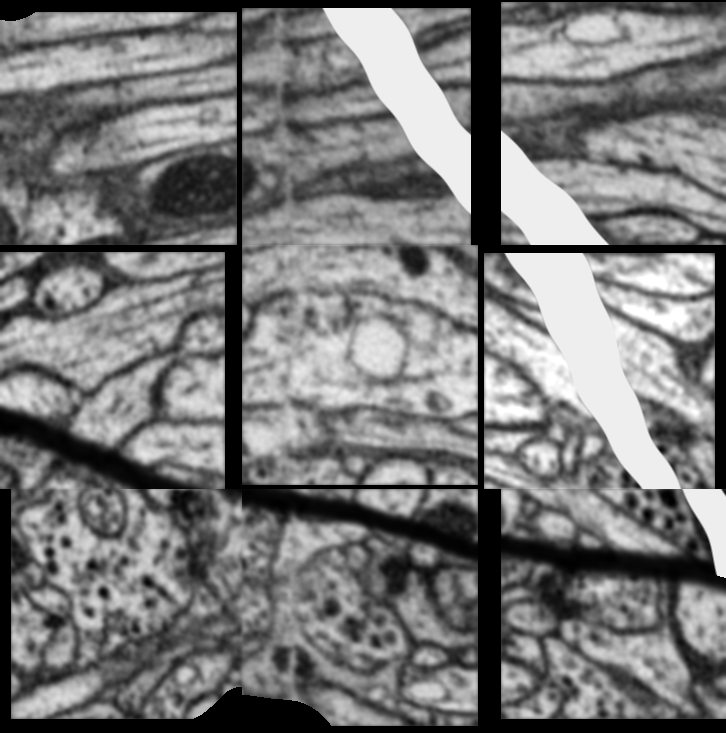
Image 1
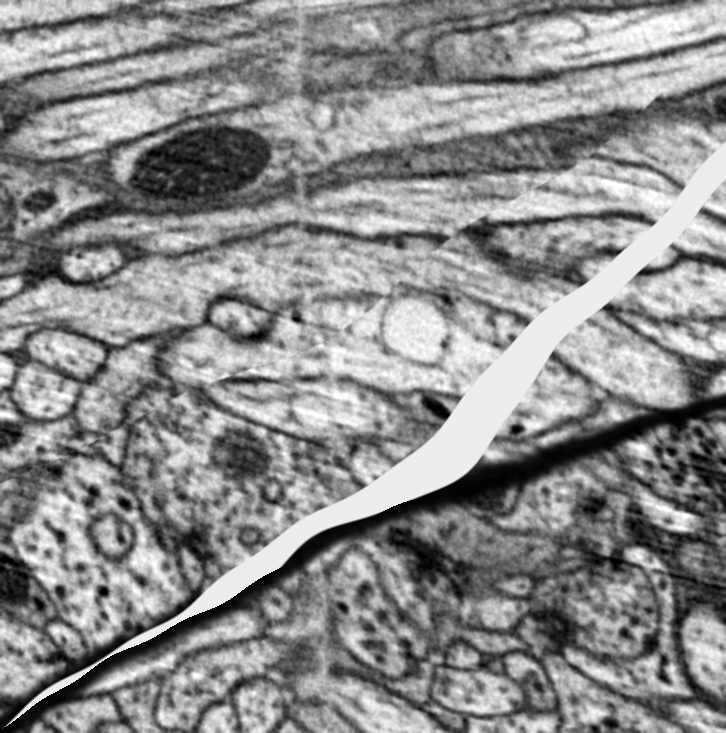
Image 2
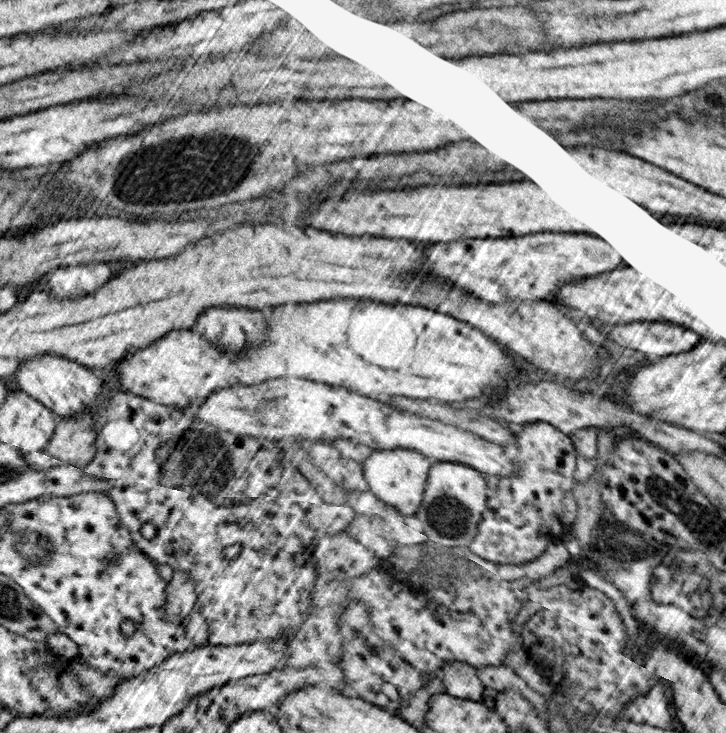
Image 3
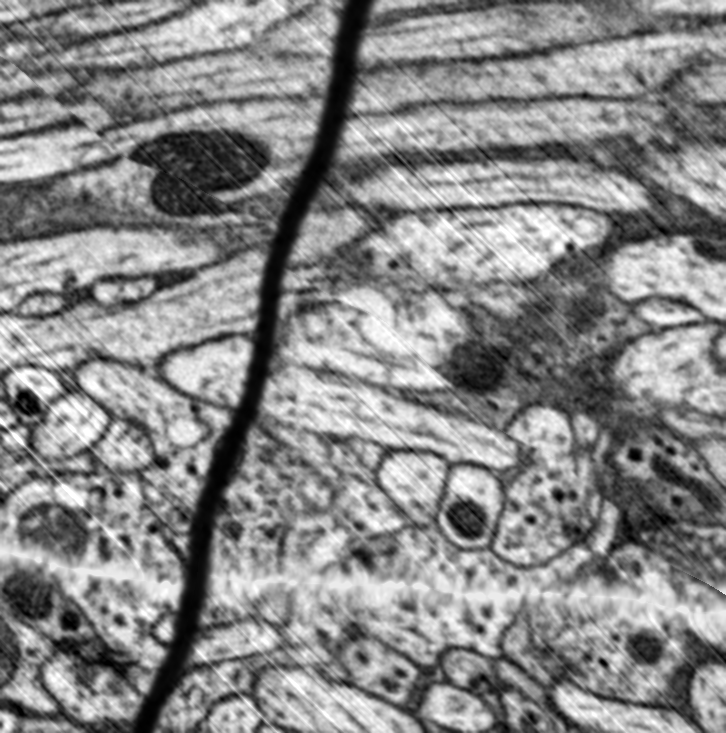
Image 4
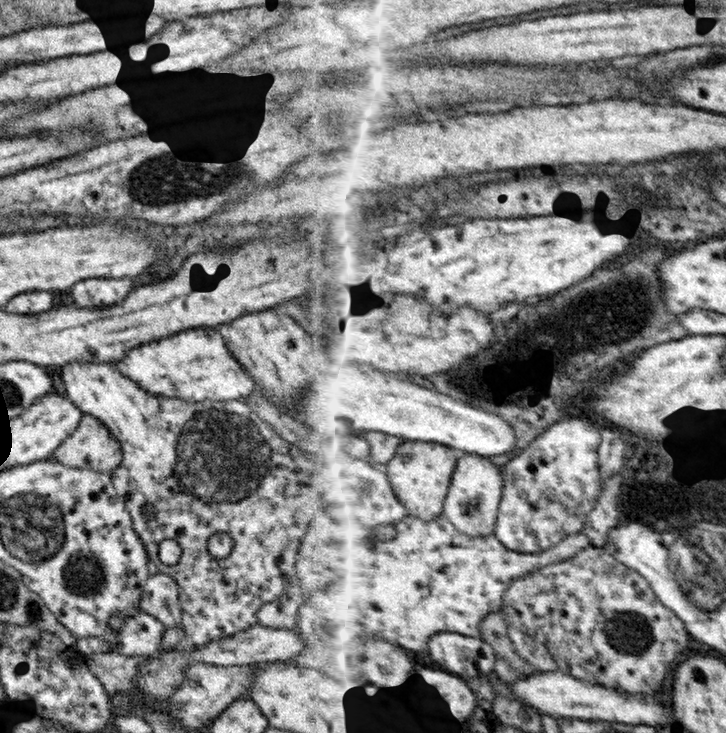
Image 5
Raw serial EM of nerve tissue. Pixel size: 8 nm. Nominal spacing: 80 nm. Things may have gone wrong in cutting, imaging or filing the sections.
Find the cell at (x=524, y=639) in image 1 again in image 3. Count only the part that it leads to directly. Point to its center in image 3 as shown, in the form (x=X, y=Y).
(x=526, y=726)

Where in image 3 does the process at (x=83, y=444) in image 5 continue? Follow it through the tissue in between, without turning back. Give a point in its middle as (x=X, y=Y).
(x=73, y=446)

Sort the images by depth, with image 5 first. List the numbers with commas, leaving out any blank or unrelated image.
5, 4, 3, 2, 1

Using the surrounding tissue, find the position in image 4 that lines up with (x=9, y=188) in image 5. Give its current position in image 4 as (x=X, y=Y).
(x=24, y=193)

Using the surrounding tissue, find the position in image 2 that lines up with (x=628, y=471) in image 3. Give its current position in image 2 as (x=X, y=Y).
(x=669, y=447)

